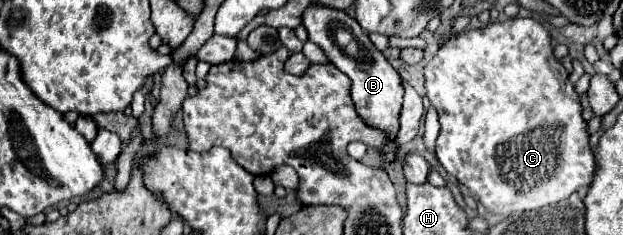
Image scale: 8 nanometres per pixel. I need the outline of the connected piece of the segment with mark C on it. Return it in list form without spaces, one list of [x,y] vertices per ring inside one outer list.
[[[514,17],[504,23],[492,23],[486,25],[484,29],[476,31],[462,31],[456,39],[448,41],[442,45],[432,61],[426,65],[426,91],[430,103],[438,109],[440,117],[440,135],[436,139],[436,157],[450,173],[456,177],[462,185],[466,185],[472,195],[490,211],[490,213],[502,213],[502,215],[512,215],[518,211],[532,211],[540,209],[558,201],[568,199],[574,191],[580,187],[586,187],[594,179],[596,171],[596,157],[588,145],[588,133],[586,133],[586,123],[582,119],[582,107],[580,107],[580,97],[574,91],[574,87],[568,83],[568,73],[564,71],[562,63],[558,63],[552,55],[552,43],[550,43],[550,33],[534,19],[528,17]]]

